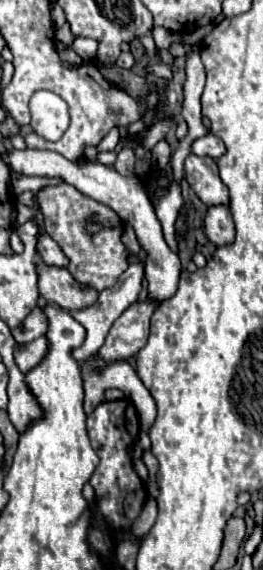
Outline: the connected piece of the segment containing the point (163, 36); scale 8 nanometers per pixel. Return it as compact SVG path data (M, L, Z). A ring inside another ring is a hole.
M155 27L155 29L153 29L153 39L155 39L155 45L157 45L159 49L169 49L169 45L171 45L173 41L179 41L179 37L177 37L175 33L171 33L171 31L163 29L163 27Z

